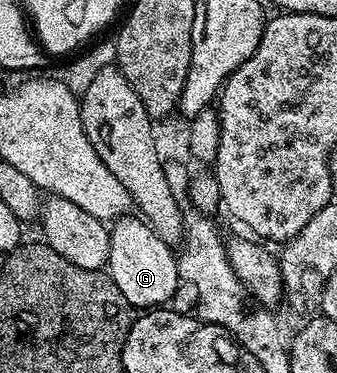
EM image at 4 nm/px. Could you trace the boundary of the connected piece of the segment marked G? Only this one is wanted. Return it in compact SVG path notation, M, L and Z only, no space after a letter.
M134 214L119 216L113 221L106 268L112 282L120 286L120 294L124 294L124 298L128 298L128 302L136 310L153 310L169 305L169 300L177 294L178 286L180 287L175 249L163 242L145 220Z

